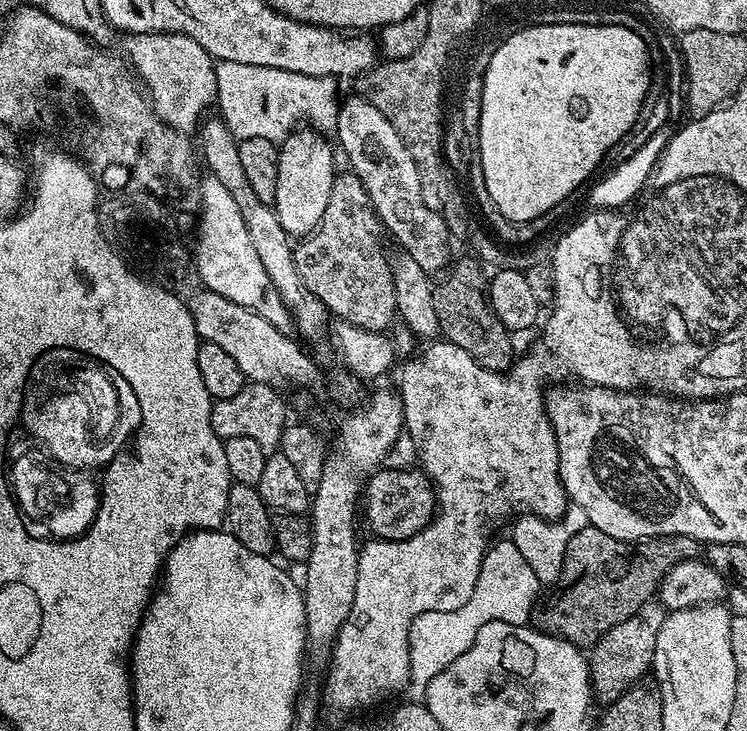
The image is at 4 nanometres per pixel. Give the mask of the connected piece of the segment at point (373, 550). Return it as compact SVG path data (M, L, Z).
M432 342L425 348L428 348L425 352L417 351L405 363L409 364L400 372L398 391L404 407L404 427L410 438L414 440L414 446L417 447L419 467L424 475L432 481L438 507L432 517L432 523L427 524L418 534L414 534L405 540L372 538L369 539L368 545L363 545L360 548L358 586L354 590L354 606L350 606L350 614L346 618L342 630L336 635L335 644L332 645L330 653L332 665L328 668L328 685L325 686L324 692L322 691L327 707L329 704L330 707L337 708L340 712L360 712L363 708L372 708L375 704L380 704L383 700L398 695L403 688L409 687L412 674L412 650L410 647L412 621L420 619L420 615L424 612L443 612L446 606L466 606L466 602L470 602L470 594L474 594L474 586L478 582L478 574L484 561L484 554L490 547L488 535L491 534L492 527L499 520L508 522L528 513L538 515L544 520L557 521L570 505L568 493L564 490L564 483L560 481L560 455L558 454L552 423L548 421L546 404L538 404L538 408L536 408L536 388L524 384L524 372L520 370L520 376L511 376L508 371L505 373L491 372L482 366L478 366L478 362L474 362L474 358L470 358L470 354L466 354L466 350L447 342Z

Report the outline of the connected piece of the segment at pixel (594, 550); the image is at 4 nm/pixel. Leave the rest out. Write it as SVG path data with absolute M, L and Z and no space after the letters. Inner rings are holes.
M584 527L574 534L565 548L564 565L551 589L553 592L548 597L545 595L535 609L535 627L547 636L570 642L575 648L591 650L606 630L614 630L614 626L651 601L664 575L686 558L684 552L672 548L668 557L656 564L660 556L658 545L656 540L646 540L633 547L627 540L610 538L604 536L602 530Z

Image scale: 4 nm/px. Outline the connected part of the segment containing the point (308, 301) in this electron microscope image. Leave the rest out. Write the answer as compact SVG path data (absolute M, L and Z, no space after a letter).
M220 118L207 119L203 123L201 134L204 138L203 163L206 168L206 163L208 163L207 171L214 178L218 178L218 182L222 182L223 188L233 196L234 202L238 202L238 210L242 213L242 219L246 222L246 230L250 234L250 242L258 253L258 259L262 262L262 266L266 266L266 274L270 274L270 282L274 282L274 288L278 290L278 294L282 294L282 298L292 315L295 331L297 333L300 331L308 340L318 339L324 331L326 331L325 333L329 331L329 310L313 294L310 286L306 286L306 282L302 282L302 274L298 272L298 266L294 262L293 241L288 232L282 230L282 222L278 222L275 207L262 202L262 198L258 198L258 194L254 194L254 190L250 187L250 181L247 180L246 173L242 170L236 137Z

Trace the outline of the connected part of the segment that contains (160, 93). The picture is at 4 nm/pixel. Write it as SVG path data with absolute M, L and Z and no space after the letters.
M173 32L125 35L123 55L146 89L152 108L174 130L185 134L201 127L208 107L217 103L216 64L194 38Z

